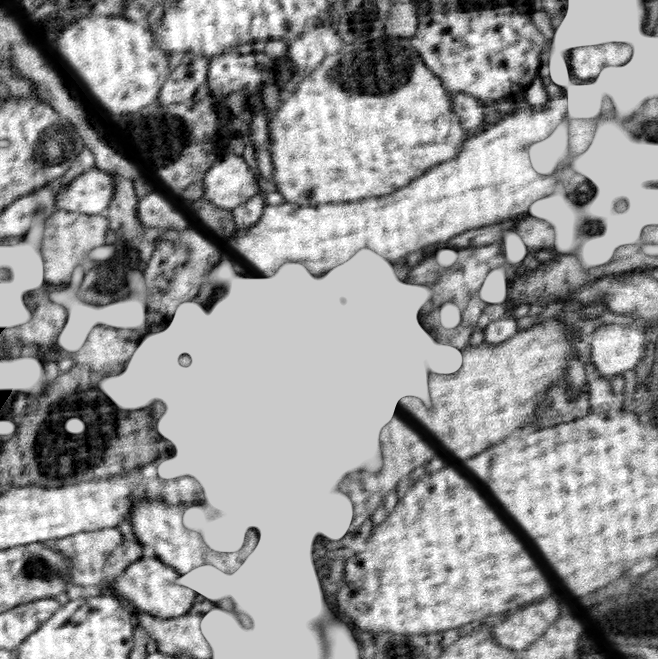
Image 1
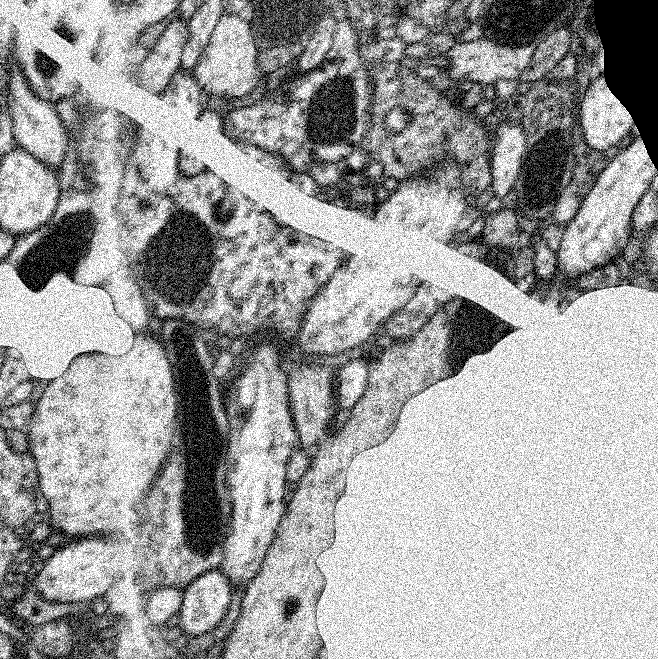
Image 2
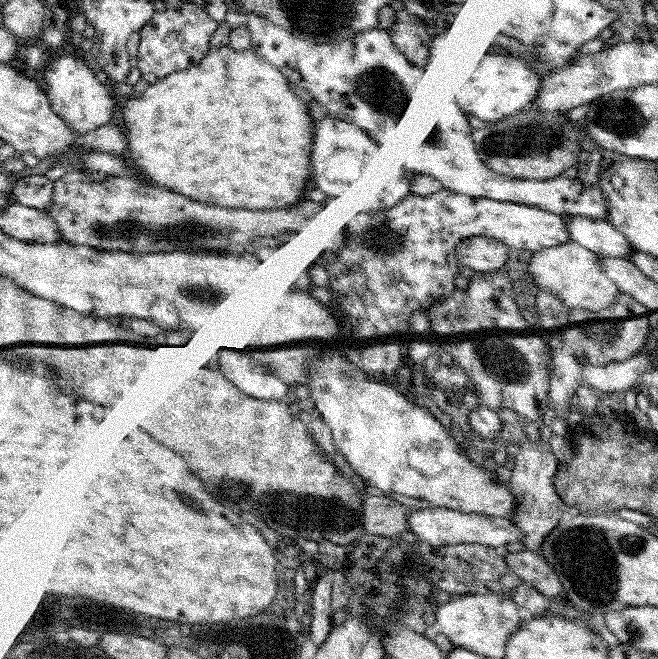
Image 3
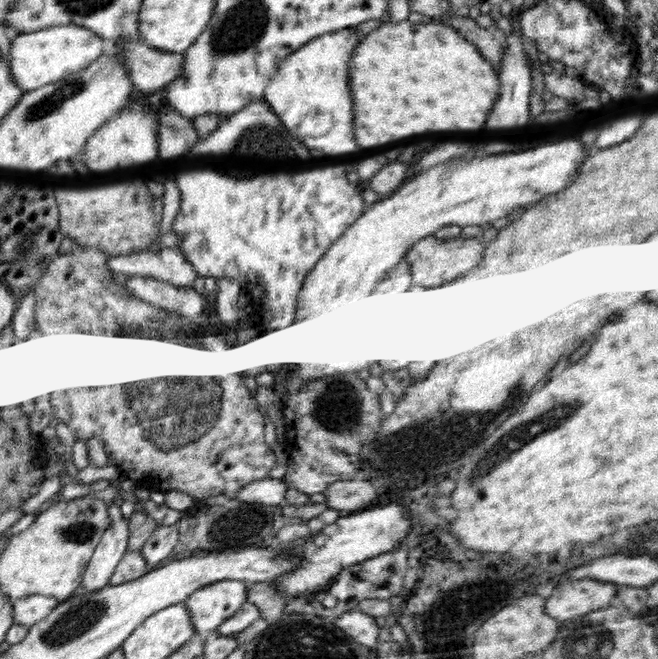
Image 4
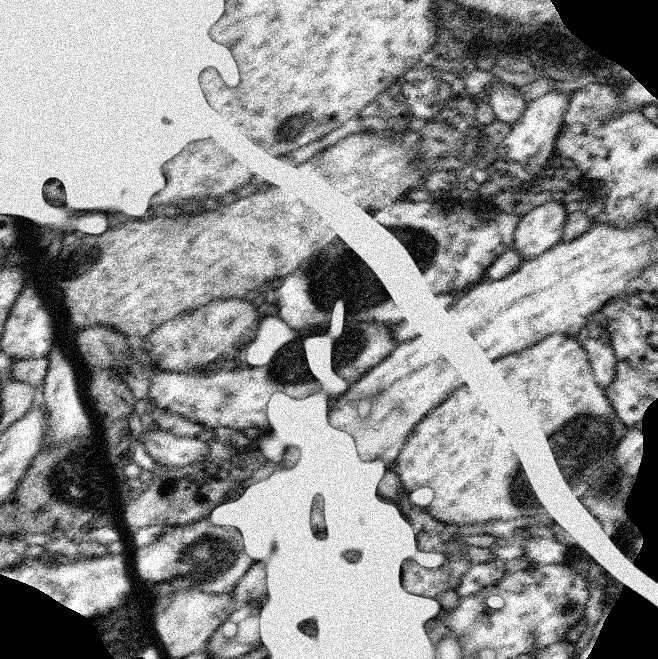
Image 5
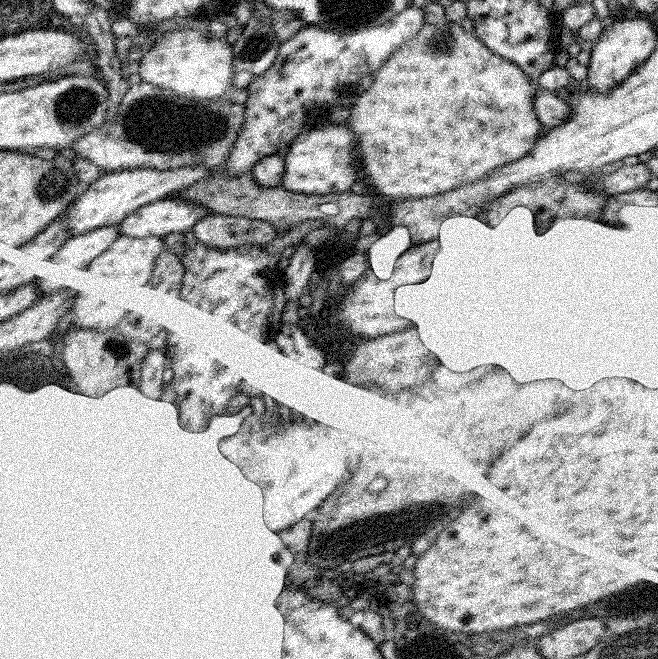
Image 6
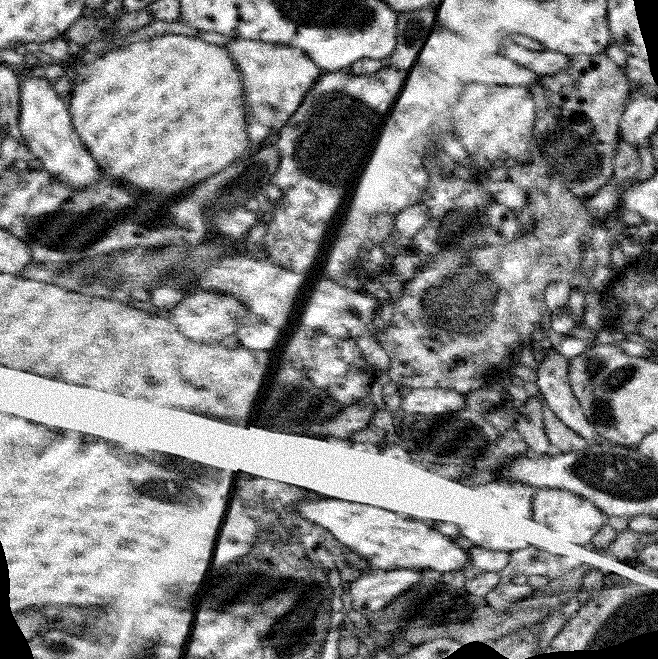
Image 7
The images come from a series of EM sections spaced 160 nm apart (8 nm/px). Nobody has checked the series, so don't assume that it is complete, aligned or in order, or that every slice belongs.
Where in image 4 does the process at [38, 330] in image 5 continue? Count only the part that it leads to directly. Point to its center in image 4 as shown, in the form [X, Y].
[211, 605]

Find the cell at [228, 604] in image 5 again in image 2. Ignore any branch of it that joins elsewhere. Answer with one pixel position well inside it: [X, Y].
[229, 67]

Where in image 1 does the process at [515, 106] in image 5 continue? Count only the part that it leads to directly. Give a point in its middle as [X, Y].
[616, 348]

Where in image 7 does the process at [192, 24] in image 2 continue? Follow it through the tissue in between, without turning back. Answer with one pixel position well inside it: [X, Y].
[493, 69]

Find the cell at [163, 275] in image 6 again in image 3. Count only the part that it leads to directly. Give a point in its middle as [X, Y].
[554, 314]

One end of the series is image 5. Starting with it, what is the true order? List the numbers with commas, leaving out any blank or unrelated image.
5, 1, 6, 3, 2, 7, 4

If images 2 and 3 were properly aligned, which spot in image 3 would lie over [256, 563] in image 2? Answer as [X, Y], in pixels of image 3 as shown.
[46, 281]

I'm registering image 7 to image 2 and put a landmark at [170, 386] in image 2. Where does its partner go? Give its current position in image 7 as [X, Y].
[223, 163]

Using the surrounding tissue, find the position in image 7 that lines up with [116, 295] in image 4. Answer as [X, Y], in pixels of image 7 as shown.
[497, 222]

